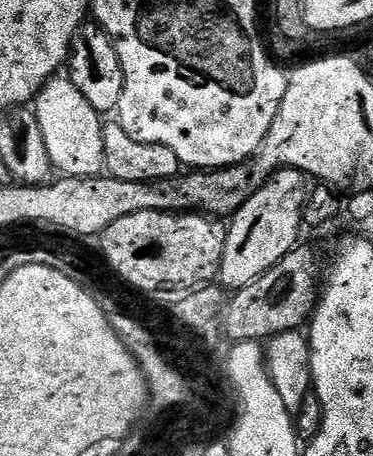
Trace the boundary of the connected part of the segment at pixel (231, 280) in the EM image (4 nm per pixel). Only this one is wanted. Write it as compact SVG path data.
M294 168L273 173L259 191L228 221L219 273L222 289L236 290L258 280L271 270L288 252L298 247L297 235L303 232L307 203L307 177Z

